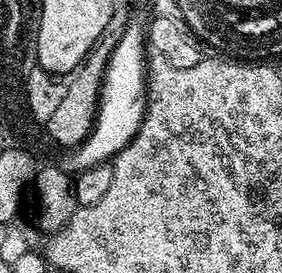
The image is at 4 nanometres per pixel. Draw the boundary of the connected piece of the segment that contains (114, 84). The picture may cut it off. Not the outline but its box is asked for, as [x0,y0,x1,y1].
[75,18,146,170]

